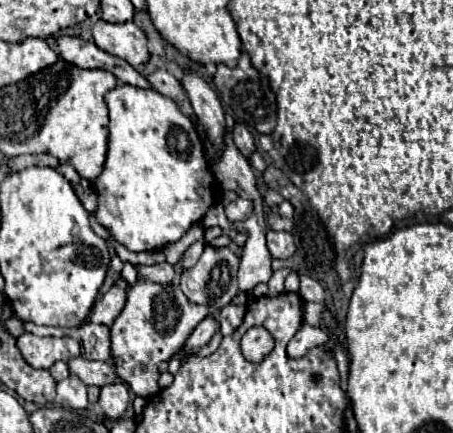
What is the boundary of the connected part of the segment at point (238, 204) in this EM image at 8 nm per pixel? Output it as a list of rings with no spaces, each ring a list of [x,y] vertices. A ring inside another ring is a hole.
[[[236,198],[224,208],[224,212],[230,222],[242,222],[252,214],[252,202],[246,198]]]

